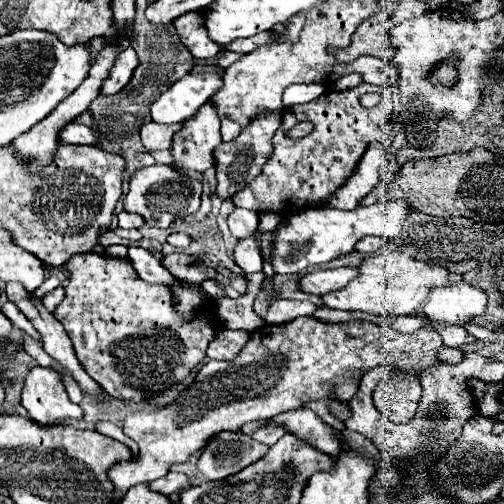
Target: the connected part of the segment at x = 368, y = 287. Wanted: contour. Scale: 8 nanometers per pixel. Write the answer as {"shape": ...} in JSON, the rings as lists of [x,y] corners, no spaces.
{"shape":[[[382,250],[378,255],[366,258],[358,266],[358,276],[346,284],[346,288],[340,288],[336,292],[324,294],[322,302],[326,308],[332,310],[346,310],[346,312],[368,312],[382,318],[394,318],[394,316],[410,316],[416,312],[416,306],[424,302],[428,292],[434,286],[450,284],[448,272],[442,266],[428,264],[414,260],[400,252]]]}

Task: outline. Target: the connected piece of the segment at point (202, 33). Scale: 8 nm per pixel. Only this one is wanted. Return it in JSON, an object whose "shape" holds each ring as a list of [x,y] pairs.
{"shape":[[[188,12],[184,16],[178,16],[174,20],[174,26],[180,40],[188,46],[196,60],[210,60],[222,50],[218,48],[218,44],[214,44],[214,40],[208,38],[206,18],[202,12]]]}

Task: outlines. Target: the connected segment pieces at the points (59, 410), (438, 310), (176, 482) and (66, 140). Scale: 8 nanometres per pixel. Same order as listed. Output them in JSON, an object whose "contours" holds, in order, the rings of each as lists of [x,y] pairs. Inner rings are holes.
{"contours":[[[[36,366],[24,378],[22,406],[40,426],[58,424],[60,418],[82,418],[82,408],[68,400],[62,376],[54,368]]],[[[458,280],[450,286],[434,288],[424,306],[430,320],[448,324],[466,324],[470,318],[486,312],[486,294],[476,284]]],[[[170,472],[168,476],[160,478],[160,480],[154,480],[154,482],[148,482],[148,488],[152,488],[154,492],[162,492],[164,496],[170,496],[172,492],[180,490],[180,488],[190,488],[192,486],[192,480],[180,472]]],[[[70,122],[70,124],[66,124],[66,128],[62,128],[58,138],[60,138],[58,140],[60,144],[94,144],[96,132],[84,124]]]]}

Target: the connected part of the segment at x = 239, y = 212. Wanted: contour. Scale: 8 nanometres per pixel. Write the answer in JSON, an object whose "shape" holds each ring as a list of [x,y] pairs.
{"shape":[[[236,208],[230,216],[228,216],[228,226],[230,232],[236,238],[246,238],[250,234],[250,230],[256,230],[258,224],[258,212],[254,210],[244,210],[244,208]]]}

